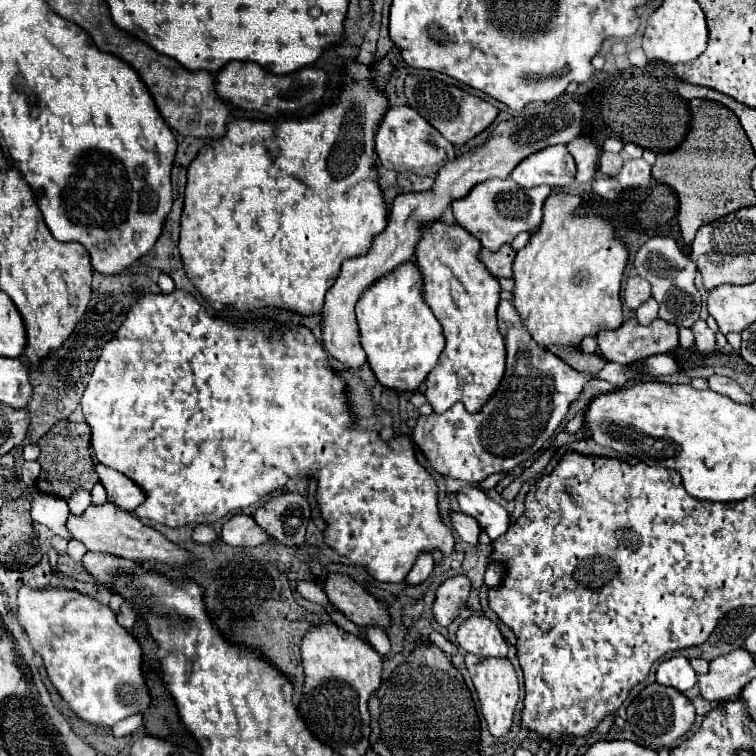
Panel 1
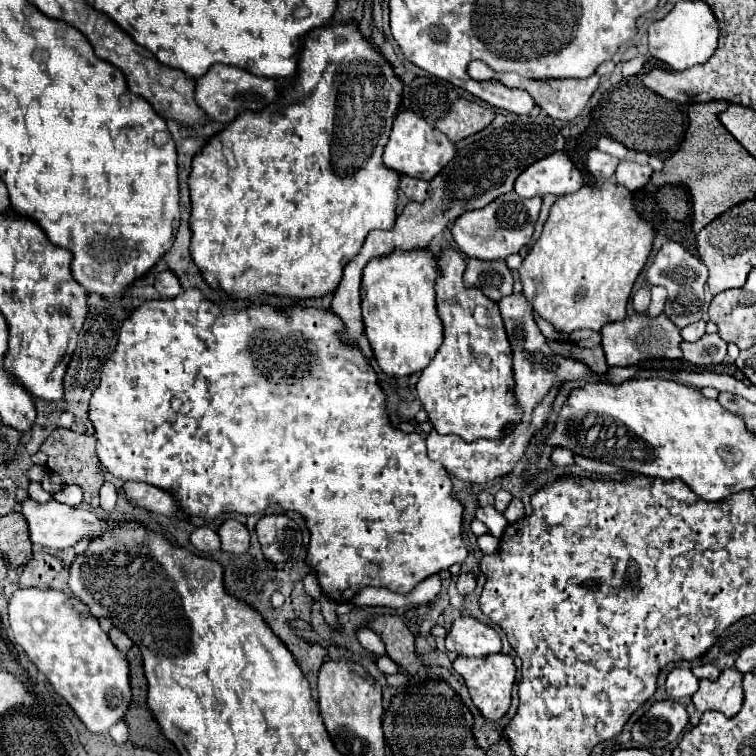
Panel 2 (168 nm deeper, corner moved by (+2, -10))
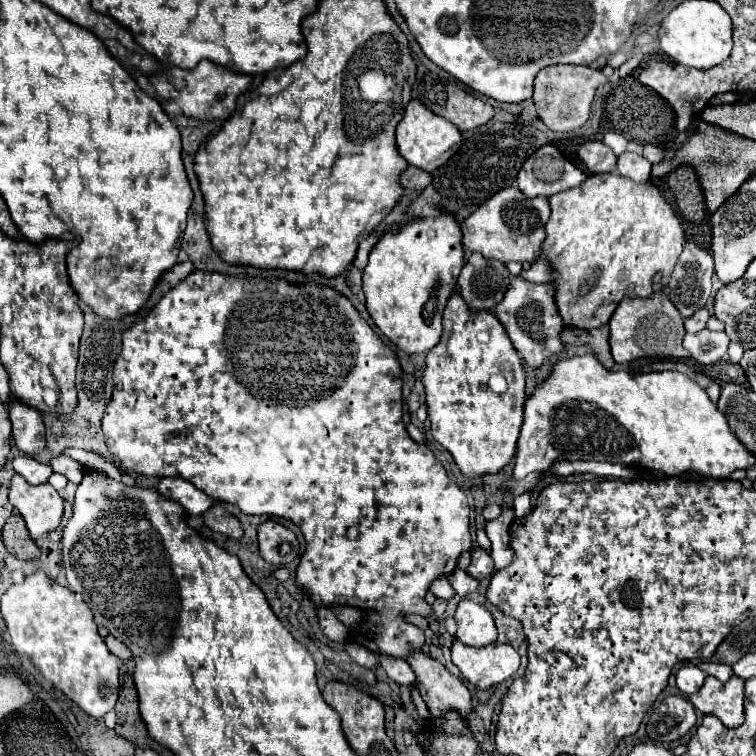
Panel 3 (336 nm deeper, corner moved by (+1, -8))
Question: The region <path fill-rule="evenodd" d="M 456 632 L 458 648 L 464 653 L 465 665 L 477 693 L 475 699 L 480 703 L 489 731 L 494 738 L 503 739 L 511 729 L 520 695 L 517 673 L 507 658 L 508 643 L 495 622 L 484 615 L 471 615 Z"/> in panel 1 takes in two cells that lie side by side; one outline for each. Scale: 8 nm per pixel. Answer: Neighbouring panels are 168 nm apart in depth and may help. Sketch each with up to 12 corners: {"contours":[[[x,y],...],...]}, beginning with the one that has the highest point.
{"contours":[[[471,615],[456,631],[459,651],[507,658],[495,622]],[[464,653],[489,731],[511,729],[519,680],[508,658]]]}

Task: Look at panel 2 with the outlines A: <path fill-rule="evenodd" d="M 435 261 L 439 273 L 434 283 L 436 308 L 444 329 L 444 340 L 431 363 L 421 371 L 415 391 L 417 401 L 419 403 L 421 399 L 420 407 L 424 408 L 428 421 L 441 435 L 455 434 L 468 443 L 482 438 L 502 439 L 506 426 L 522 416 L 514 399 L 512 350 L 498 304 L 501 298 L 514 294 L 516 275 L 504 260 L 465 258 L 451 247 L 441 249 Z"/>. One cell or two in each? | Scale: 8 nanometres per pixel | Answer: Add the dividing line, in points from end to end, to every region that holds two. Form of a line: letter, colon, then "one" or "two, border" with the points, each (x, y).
A: two, border (466, 258), (463, 279), (469, 285), (477, 287), (485, 295), (497, 302)

